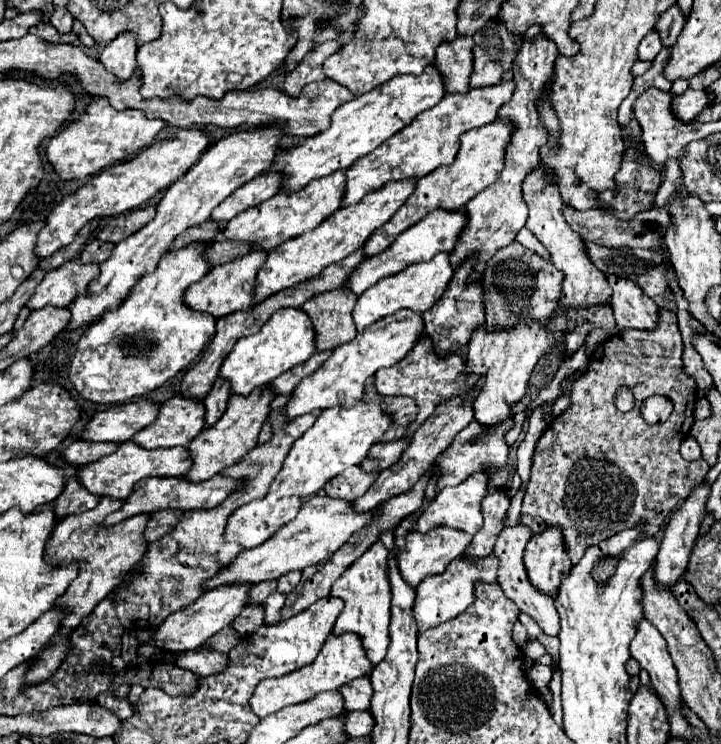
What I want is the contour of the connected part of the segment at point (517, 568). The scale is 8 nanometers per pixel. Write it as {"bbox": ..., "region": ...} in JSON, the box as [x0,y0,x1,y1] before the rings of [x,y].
{"bbox":[495,523,559,635],"region":[[[517,523],[513,527],[503,527],[501,533],[497,535],[497,543],[495,543],[495,555],[499,557],[499,585],[501,589],[505,591],[505,595],[527,615],[531,615],[539,625],[541,629],[547,633],[547,635],[557,635],[559,633],[559,615],[557,615],[557,609],[553,605],[553,599],[545,593],[541,593],[539,589],[535,589],[535,585],[531,585],[529,577],[527,577],[527,569],[523,565],[523,549],[527,545],[531,537],[531,529],[523,523]]]}

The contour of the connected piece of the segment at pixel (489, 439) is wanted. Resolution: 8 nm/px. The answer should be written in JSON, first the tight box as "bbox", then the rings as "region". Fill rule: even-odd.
{"bbox":[437,417,515,491],"region":[[[513,417],[497,423],[497,425],[483,425],[479,421],[473,421],[469,423],[451,443],[449,449],[445,449],[437,461],[439,461],[439,467],[443,469],[443,481],[439,481],[439,491],[443,487],[451,487],[451,485],[459,485],[461,481],[465,481],[469,475],[477,473],[477,471],[485,471],[489,467],[493,469],[501,469],[507,465],[509,461],[509,445],[505,441],[505,435],[507,431],[515,425]]]}

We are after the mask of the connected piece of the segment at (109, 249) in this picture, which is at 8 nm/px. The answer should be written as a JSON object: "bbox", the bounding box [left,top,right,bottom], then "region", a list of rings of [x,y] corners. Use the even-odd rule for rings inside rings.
{"bbox":[79,239,115,263],"region":[[[93,239],[93,241],[81,251],[79,259],[81,259],[83,263],[91,263],[91,261],[103,263],[103,261],[109,259],[109,255],[113,253],[113,249],[115,249],[115,243],[107,243],[107,241]]]}

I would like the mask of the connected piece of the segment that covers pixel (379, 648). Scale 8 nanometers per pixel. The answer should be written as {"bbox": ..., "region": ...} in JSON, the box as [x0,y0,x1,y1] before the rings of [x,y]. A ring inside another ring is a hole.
{"bbox":[331,541,391,665],"region":[[[375,541],[347,571],[333,583],[331,595],[341,597],[345,601],[345,609],[335,621],[333,633],[357,633],[363,639],[363,647],[367,649],[367,657],[373,665],[377,665],[389,645],[389,609],[391,609],[391,583],[387,569],[389,551],[381,541]]]}

